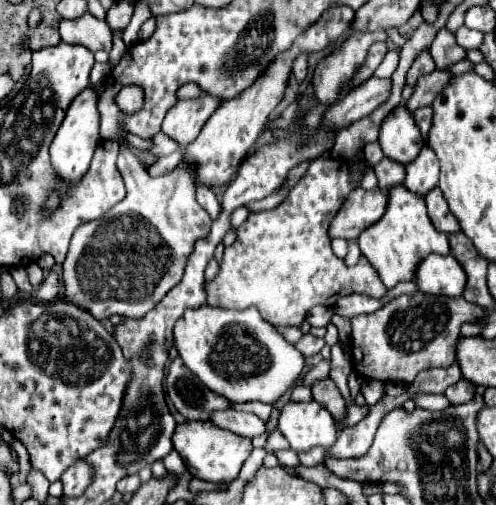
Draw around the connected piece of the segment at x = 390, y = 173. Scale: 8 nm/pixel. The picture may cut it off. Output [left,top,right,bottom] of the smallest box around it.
[373,157,405,189]

